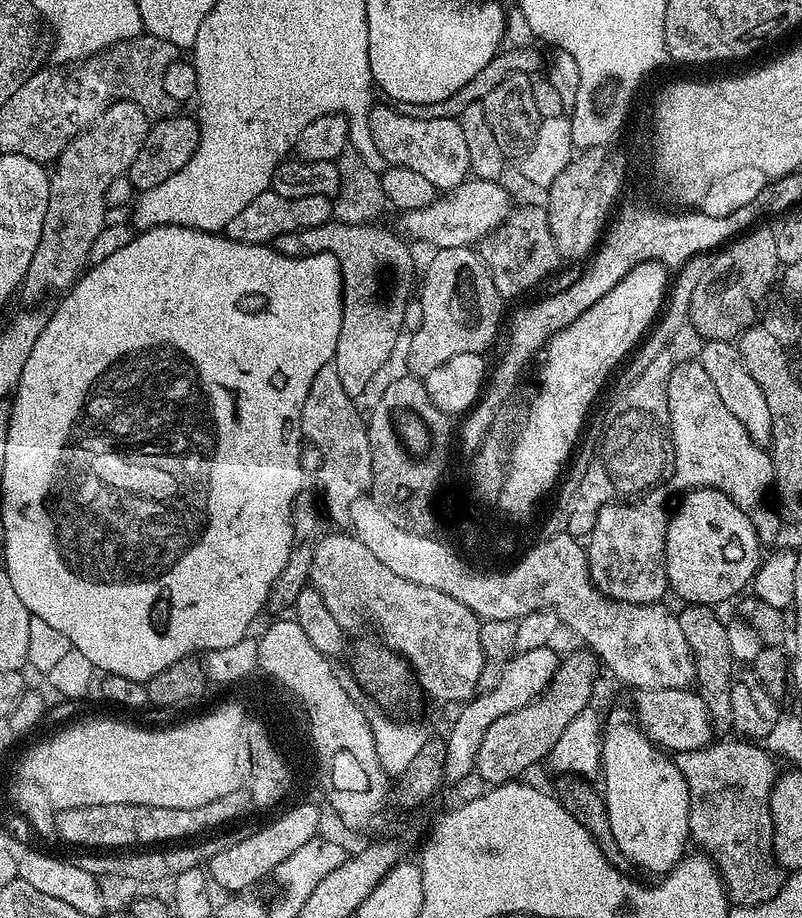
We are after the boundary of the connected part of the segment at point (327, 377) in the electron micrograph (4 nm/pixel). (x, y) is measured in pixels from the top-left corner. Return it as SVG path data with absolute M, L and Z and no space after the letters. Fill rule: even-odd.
M331 363L322 366L322 370L314 374L314 382L310 382L310 394L306 394L300 415L303 439L307 443L309 440L320 451L320 469L316 472L316 480L320 483L319 495L327 519L336 526L349 523L354 502L365 496L372 486L372 447L368 425L365 417L360 417L356 404L354 397L342 390L336 365Z

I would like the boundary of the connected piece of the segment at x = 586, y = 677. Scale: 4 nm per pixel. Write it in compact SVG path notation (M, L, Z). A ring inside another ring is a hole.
M589 650L564 656L559 661L553 680L543 693L521 709L505 714L490 724L482 737L476 754L475 775L485 780L485 785L511 784L519 781L527 768L535 766L539 760L547 761L554 750L554 742L562 738L562 730L582 710L593 703L592 691L596 688L596 668L598 659Z

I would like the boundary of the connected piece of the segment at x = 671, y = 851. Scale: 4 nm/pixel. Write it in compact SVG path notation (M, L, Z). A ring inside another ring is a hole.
M616 708L609 714L602 728L604 751L602 753L602 777L604 788L602 795L604 805L610 818L610 830L614 830L614 842L618 842L618 850L625 861L637 864L648 872L667 874L670 869L685 859L684 847L689 847L688 835L688 787L686 778L678 770L675 759L665 749L649 740L645 732L641 732L635 723L630 722L630 712L624 708Z

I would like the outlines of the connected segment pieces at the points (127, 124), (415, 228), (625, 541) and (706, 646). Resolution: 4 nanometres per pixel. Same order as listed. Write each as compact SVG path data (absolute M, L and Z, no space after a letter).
M118 101L88 131L78 133L51 165L50 202L46 202L46 218L42 218L42 238L18 289L19 299L24 299L25 305L39 305L47 292L63 293L89 267L91 247L110 215L106 189L114 178L127 176L134 158L138 158L138 150L142 150L142 142L146 142L149 127L150 117L134 102Z
M466 179L456 188L449 188L443 194L437 195L436 200L430 202L430 206L400 212L399 231L409 241L425 240L432 244L433 249L466 248L475 245L490 235L514 211L512 196L502 185L503 183L494 180Z
M664 486L651 489L635 502L602 506L594 530L586 538L586 551L588 572L603 596L631 604L654 604L665 599L664 592L669 591L669 586L664 539L669 519L670 504L668 508L668 492Z
M684 604L681 609L678 615L682 634L686 634L686 642L690 642L690 650L694 654L694 674L696 675L694 691L698 693L706 706L713 733L731 733L733 727L730 690L734 675L734 667L732 668L734 659L730 650L730 639L727 637L728 624L720 621L720 616L716 613L719 611L707 604Z

